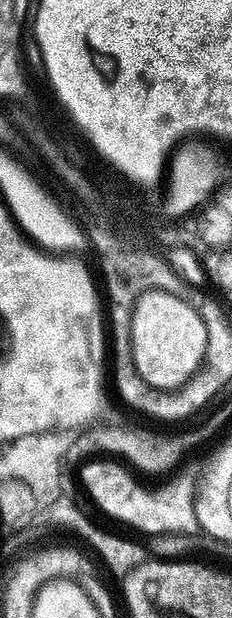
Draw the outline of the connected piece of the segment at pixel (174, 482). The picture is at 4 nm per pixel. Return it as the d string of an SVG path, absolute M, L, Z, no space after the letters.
M104 457L85 462L79 468L78 479L80 483L81 481L84 482L89 497L110 518L117 519L120 523L129 523L130 526L137 527L138 530L145 531L148 535L164 535L167 531L173 531L176 535L192 535L197 534L198 531L196 521L198 475L197 472L192 472L190 468L183 467L181 466L171 476L173 479L169 483L164 483L161 487L154 488L153 491L148 487L143 487L135 479L137 476L127 466L116 461L109 461Z

